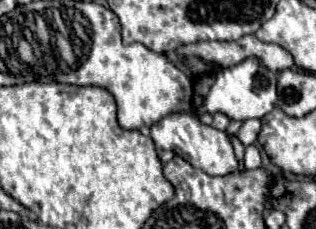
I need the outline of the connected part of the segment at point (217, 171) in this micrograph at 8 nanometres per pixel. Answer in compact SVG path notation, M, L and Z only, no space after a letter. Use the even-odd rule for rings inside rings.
M194 111L174 113L174 117L164 117L162 121L158 121L158 125L154 125L154 129L150 129L150 137L152 137L156 147L174 151L184 161L190 161L190 165L202 169L208 175L224 177L224 175L238 171L238 159L234 155L232 143L226 137L226 133L218 131L210 125L202 125Z

